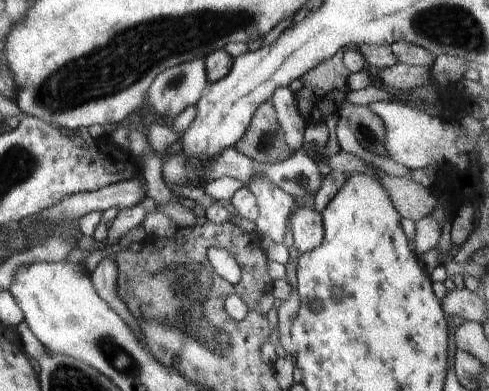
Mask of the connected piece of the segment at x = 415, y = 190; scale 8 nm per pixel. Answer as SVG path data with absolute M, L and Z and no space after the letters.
M387 174L379 179L402 219L416 222L433 214L437 205L433 188L423 187L412 179Z

